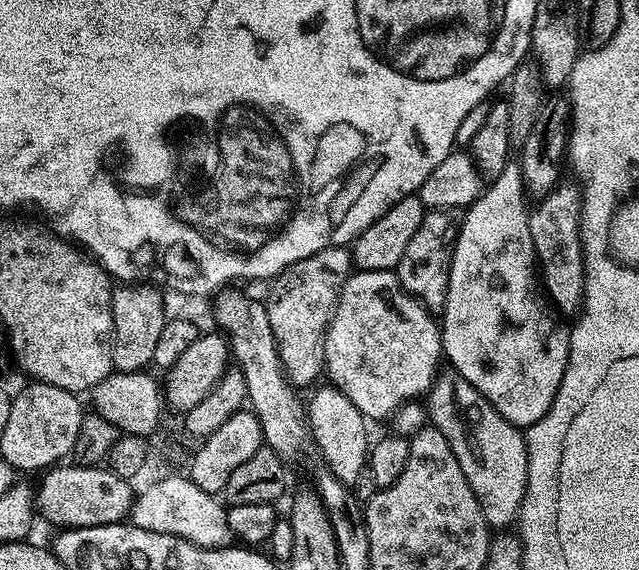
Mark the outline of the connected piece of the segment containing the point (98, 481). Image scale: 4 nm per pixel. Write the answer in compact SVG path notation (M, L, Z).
M58 464L44 475L45 478L35 492L35 502L39 514L49 522L54 522L57 528L72 528L75 526L106 526L116 522L125 522L130 517L135 490L132 490L130 479L120 478L108 468L101 466L78 466L76 464Z

